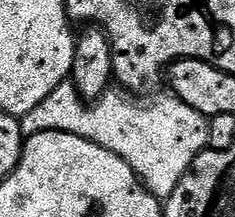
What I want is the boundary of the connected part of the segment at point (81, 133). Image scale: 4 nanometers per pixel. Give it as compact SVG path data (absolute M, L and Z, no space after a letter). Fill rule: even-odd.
M66 81L41 101L35 109L30 109L20 119L20 128L25 137L38 133L70 133L74 137L82 137L94 145L102 145L102 149L110 149L122 161L126 161L146 190L157 199L166 201L174 189L178 189L178 181L186 177L190 165L204 151L209 150L208 121L209 116L198 113L198 109L190 109L180 99L156 99L148 97L141 101L123 89L110 89L102 97L85 101L78 89Z

